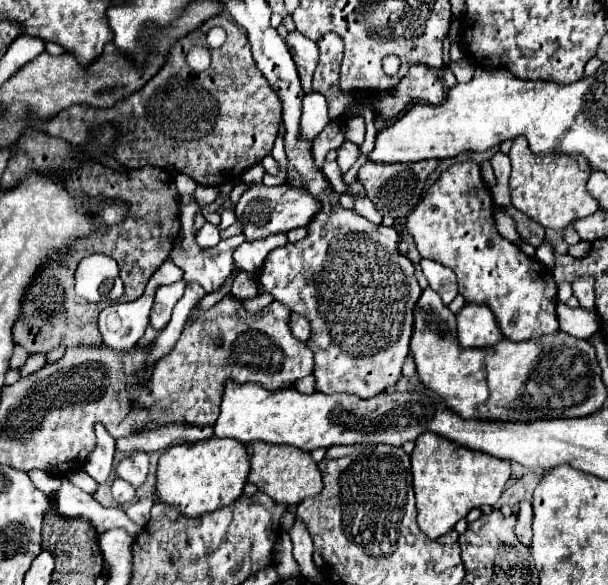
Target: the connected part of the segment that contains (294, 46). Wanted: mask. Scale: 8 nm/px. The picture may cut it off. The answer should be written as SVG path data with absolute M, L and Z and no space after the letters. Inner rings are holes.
M297 30L287 32L285 42L287 42L289 50L291 50L291 56L293 56L295 64L297 64L303 92L311 92L313 70L315 70L315 66L317 66L317 62L319 62L319 50L317 50L317 44L315 44L313 40L309 40L307 36L299 34Z

